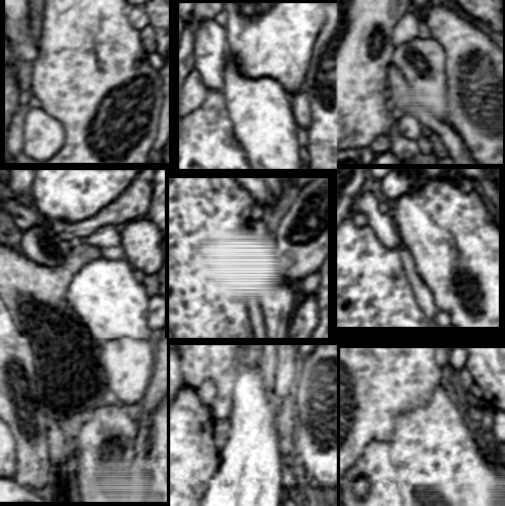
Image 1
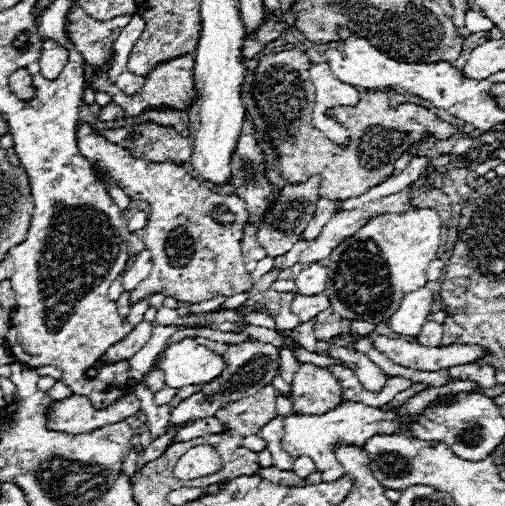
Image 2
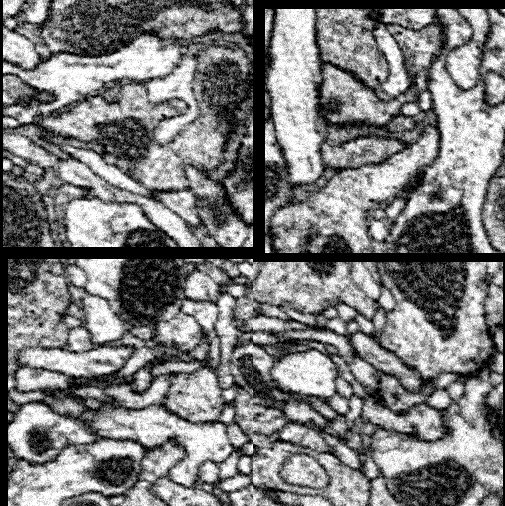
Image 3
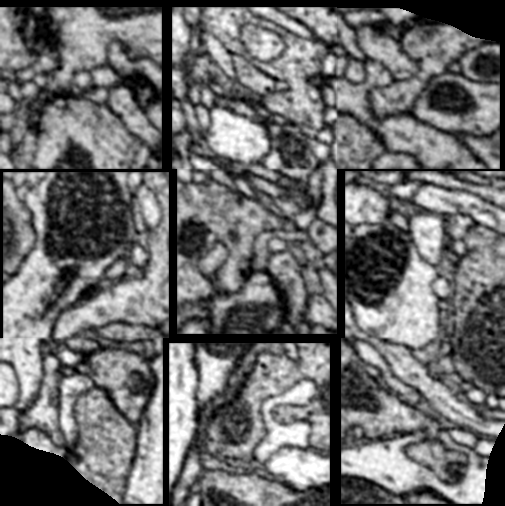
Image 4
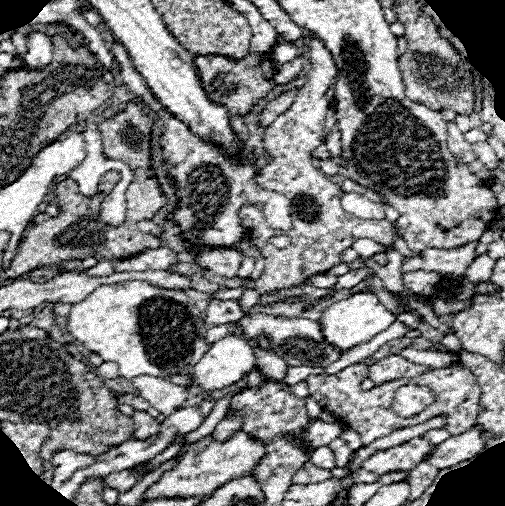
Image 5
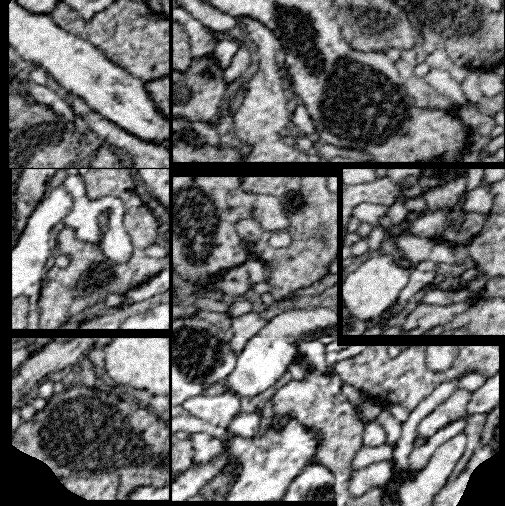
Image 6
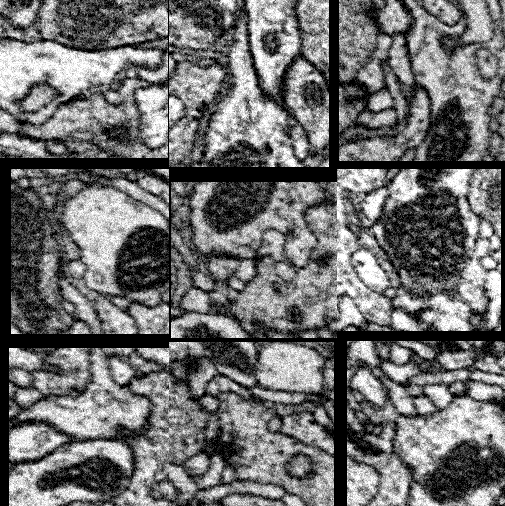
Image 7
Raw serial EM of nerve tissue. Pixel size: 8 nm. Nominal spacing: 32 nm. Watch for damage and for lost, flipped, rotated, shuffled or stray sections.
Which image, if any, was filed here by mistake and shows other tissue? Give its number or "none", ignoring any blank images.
1

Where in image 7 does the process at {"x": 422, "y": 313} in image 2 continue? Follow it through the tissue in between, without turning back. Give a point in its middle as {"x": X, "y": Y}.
{"x": 118, "y": 327}

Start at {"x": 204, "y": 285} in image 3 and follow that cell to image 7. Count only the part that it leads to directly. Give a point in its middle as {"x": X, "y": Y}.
{"x": 196, "y": 301}

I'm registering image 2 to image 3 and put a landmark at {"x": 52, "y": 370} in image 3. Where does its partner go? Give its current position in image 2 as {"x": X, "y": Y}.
{"x": 459, "y": 364}

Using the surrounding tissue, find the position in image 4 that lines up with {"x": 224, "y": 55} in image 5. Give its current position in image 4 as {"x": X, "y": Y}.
{"x": 116, "y": 401}

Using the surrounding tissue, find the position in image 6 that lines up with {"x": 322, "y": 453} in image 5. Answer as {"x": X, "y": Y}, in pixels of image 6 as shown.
{"x": 372, "y": 432}

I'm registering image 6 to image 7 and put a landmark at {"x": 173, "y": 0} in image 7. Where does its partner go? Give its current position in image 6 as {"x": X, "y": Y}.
{"x": 21, "y": 147}

